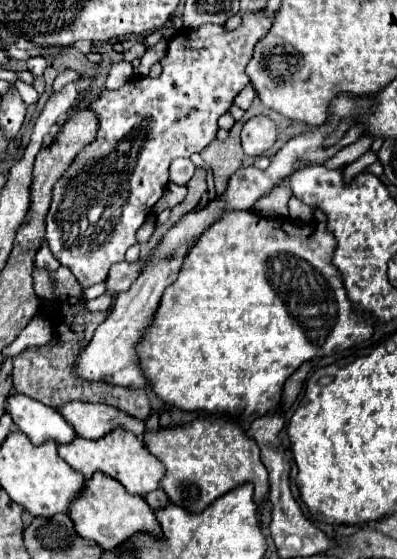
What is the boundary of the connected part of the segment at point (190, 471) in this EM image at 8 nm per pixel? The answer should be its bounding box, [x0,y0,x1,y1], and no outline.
[145,420,269,512]

